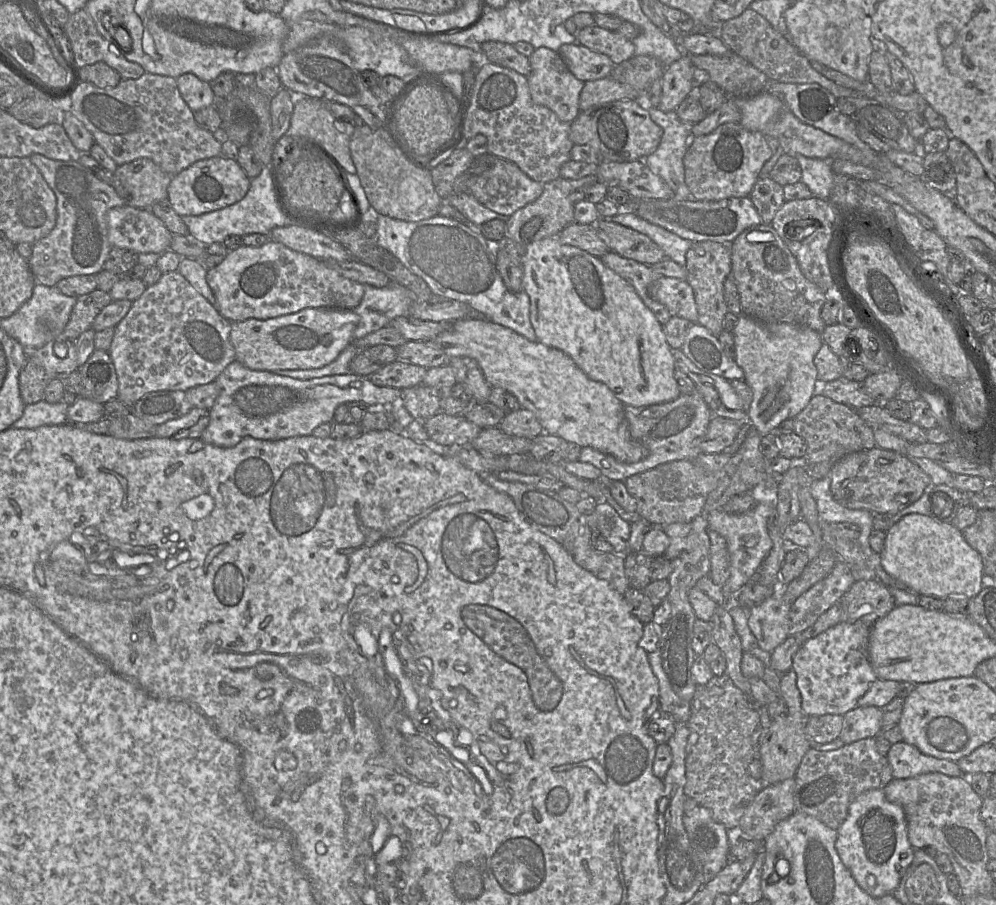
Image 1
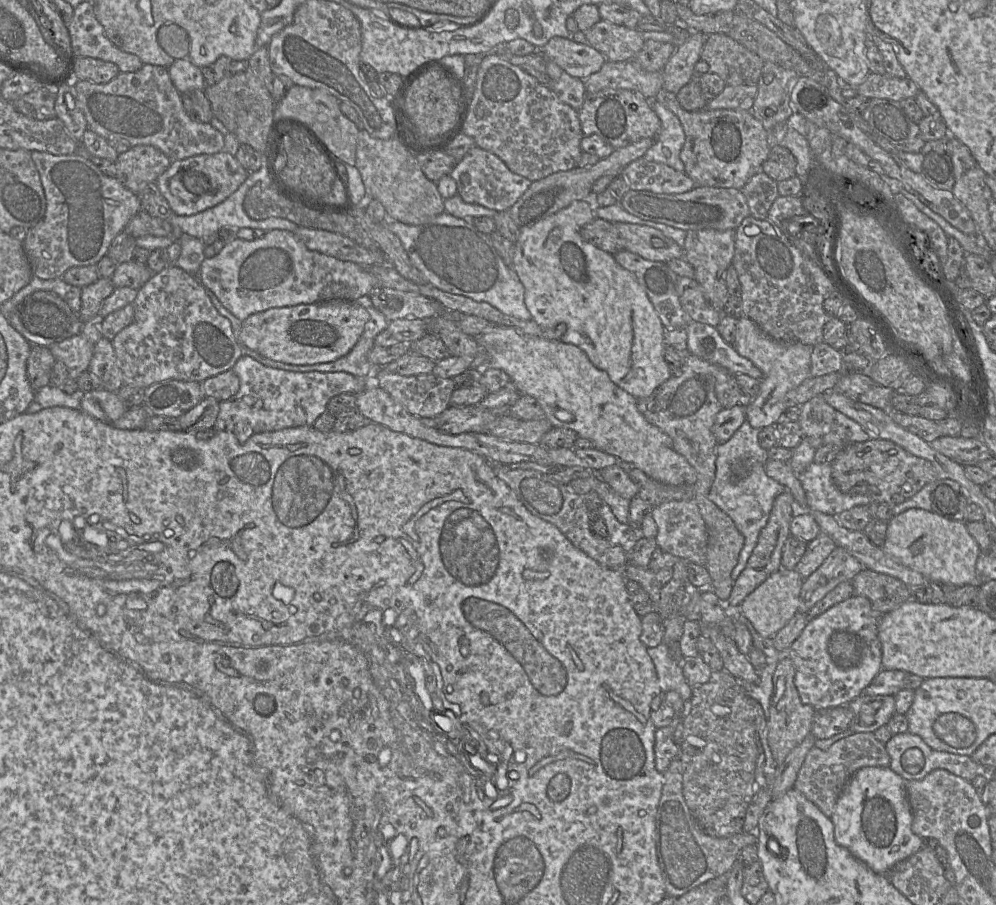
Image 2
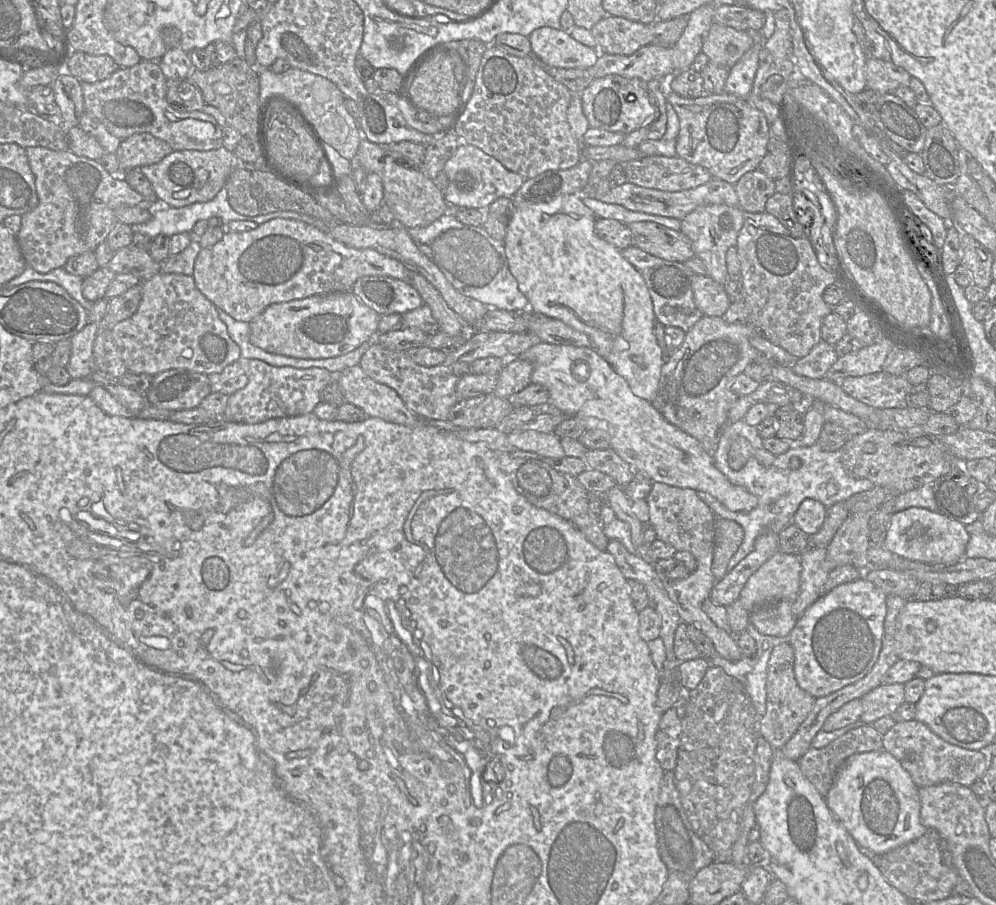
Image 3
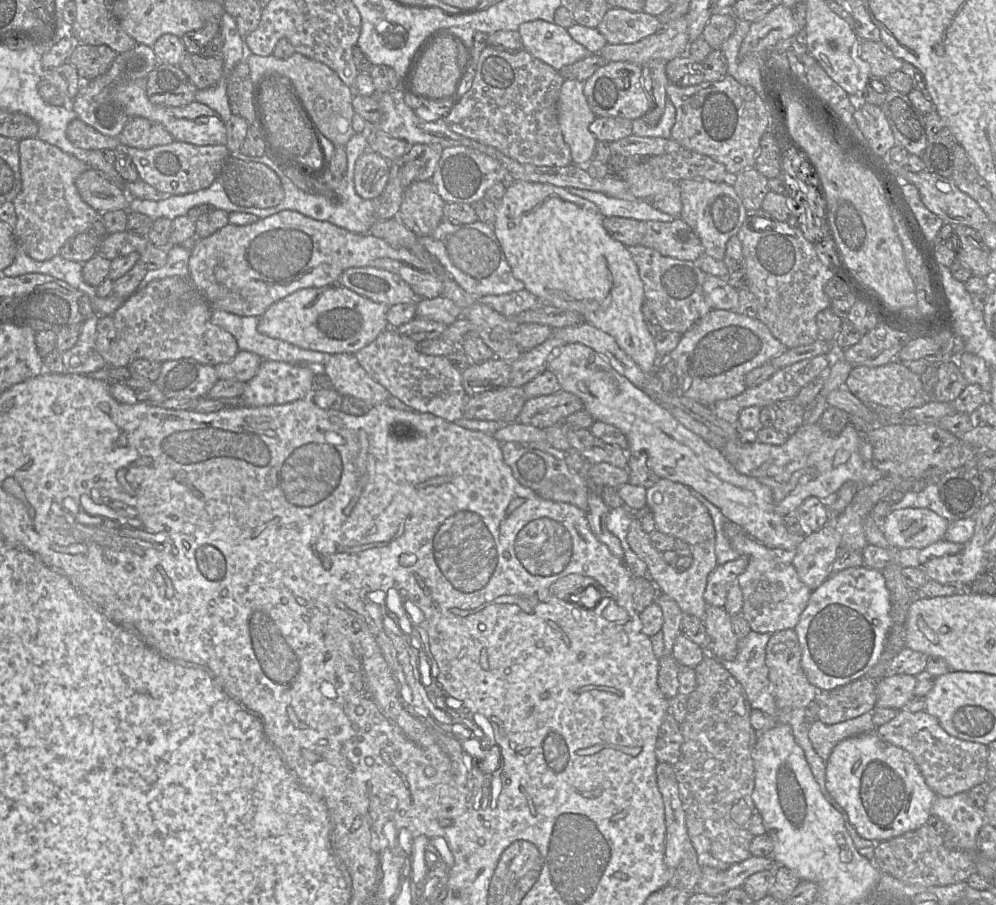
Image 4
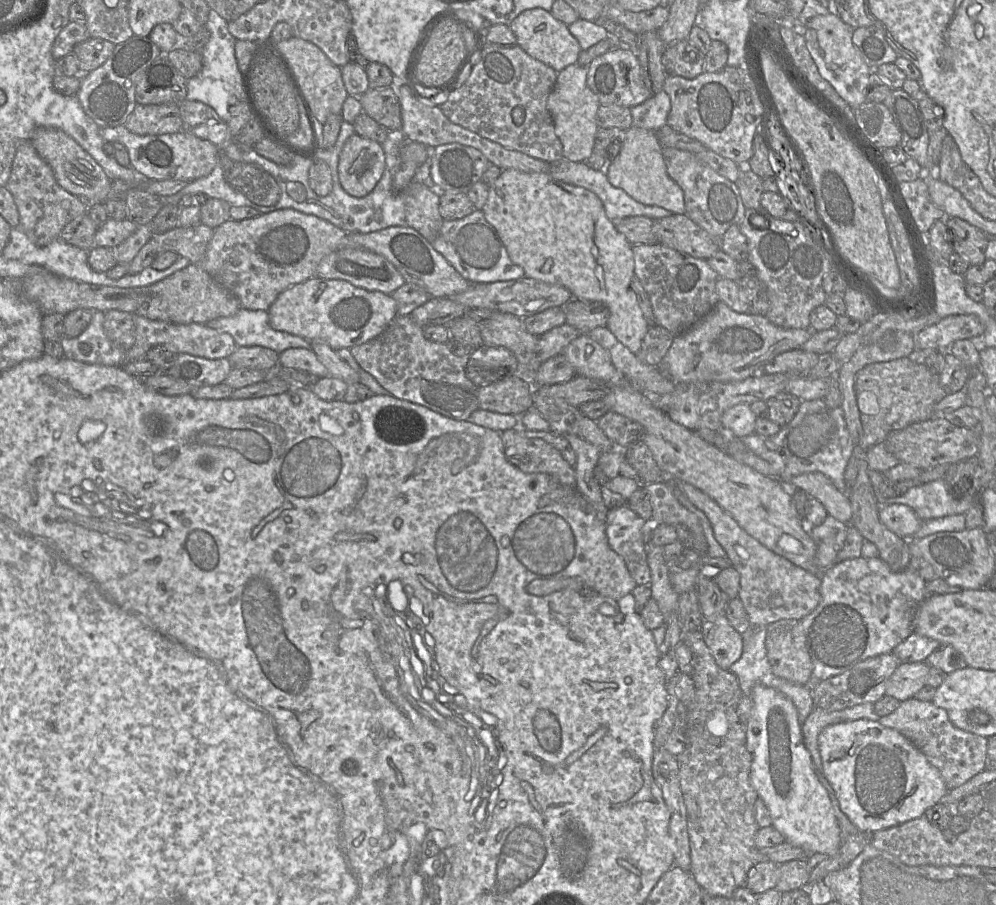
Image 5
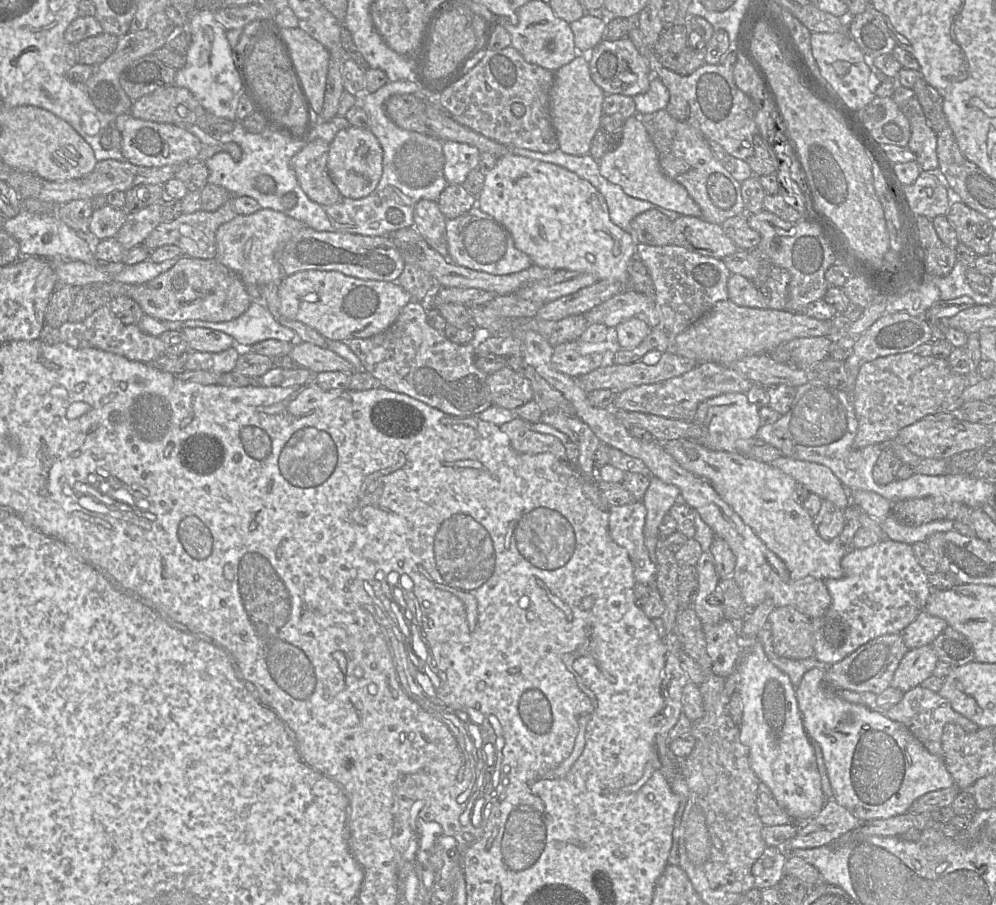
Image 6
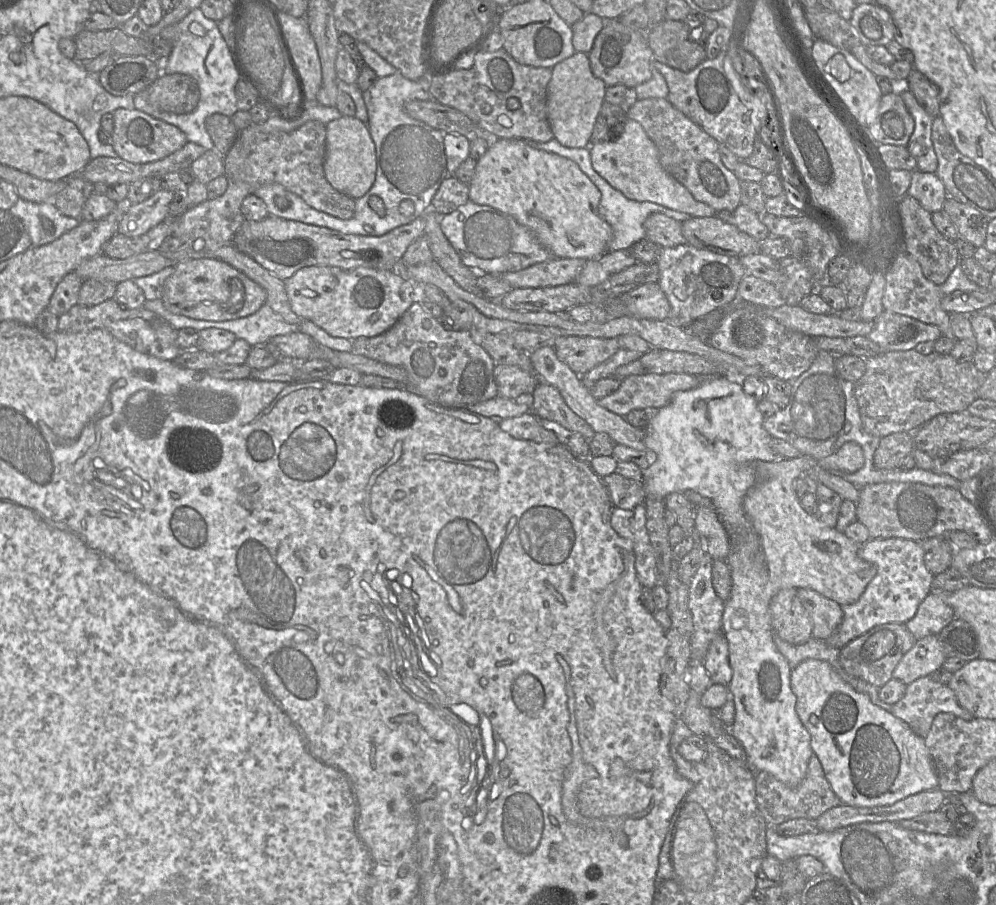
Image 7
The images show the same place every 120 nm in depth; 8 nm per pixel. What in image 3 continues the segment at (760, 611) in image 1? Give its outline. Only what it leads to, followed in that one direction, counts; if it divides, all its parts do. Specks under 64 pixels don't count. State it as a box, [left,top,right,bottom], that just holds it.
[739,551,800,613]

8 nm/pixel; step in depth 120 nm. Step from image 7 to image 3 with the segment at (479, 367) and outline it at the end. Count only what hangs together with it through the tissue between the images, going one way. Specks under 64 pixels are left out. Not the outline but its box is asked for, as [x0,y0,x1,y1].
[359,342,459,420]

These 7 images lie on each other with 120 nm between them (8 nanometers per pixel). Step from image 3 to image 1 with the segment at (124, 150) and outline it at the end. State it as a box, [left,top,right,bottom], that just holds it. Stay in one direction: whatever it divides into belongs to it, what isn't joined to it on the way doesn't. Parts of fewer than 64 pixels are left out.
[111,157,172,209]

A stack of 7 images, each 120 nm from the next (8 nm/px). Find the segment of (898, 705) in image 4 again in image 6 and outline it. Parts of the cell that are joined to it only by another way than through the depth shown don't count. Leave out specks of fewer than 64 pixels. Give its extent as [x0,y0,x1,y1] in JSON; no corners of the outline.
[890,644,938,693]

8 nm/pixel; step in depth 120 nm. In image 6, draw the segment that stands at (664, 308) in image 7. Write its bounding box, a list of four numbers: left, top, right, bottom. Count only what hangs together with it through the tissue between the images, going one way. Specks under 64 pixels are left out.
[583,289,661,328]

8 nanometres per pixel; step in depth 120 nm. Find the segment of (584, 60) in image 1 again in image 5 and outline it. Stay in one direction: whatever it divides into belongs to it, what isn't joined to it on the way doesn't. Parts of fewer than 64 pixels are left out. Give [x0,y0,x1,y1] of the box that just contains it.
[509,8,582,73]

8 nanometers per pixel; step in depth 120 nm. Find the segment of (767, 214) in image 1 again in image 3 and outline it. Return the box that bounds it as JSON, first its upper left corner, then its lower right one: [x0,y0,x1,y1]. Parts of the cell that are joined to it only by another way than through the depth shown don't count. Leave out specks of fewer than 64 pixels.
[734,169,776,213]

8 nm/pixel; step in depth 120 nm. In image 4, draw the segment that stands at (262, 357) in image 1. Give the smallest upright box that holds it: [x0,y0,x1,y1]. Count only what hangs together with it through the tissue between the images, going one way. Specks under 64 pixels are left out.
[257,284,389,354]

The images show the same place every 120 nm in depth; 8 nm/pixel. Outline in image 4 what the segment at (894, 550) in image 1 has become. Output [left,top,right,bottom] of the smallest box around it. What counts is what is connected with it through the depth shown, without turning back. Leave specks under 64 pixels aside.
[883,508,950,548]

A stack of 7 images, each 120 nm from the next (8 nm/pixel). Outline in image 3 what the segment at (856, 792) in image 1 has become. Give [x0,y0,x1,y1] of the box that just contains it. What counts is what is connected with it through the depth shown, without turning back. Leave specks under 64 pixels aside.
[798,725,882,798]

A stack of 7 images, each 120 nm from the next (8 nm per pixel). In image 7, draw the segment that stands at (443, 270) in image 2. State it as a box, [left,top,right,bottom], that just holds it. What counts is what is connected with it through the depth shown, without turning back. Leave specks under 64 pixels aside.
[440,200,552,275]

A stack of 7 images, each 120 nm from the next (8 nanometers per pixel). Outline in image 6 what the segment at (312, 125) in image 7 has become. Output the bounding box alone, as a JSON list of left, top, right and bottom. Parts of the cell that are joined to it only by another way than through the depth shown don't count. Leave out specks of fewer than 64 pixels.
[143,139,345,259]

